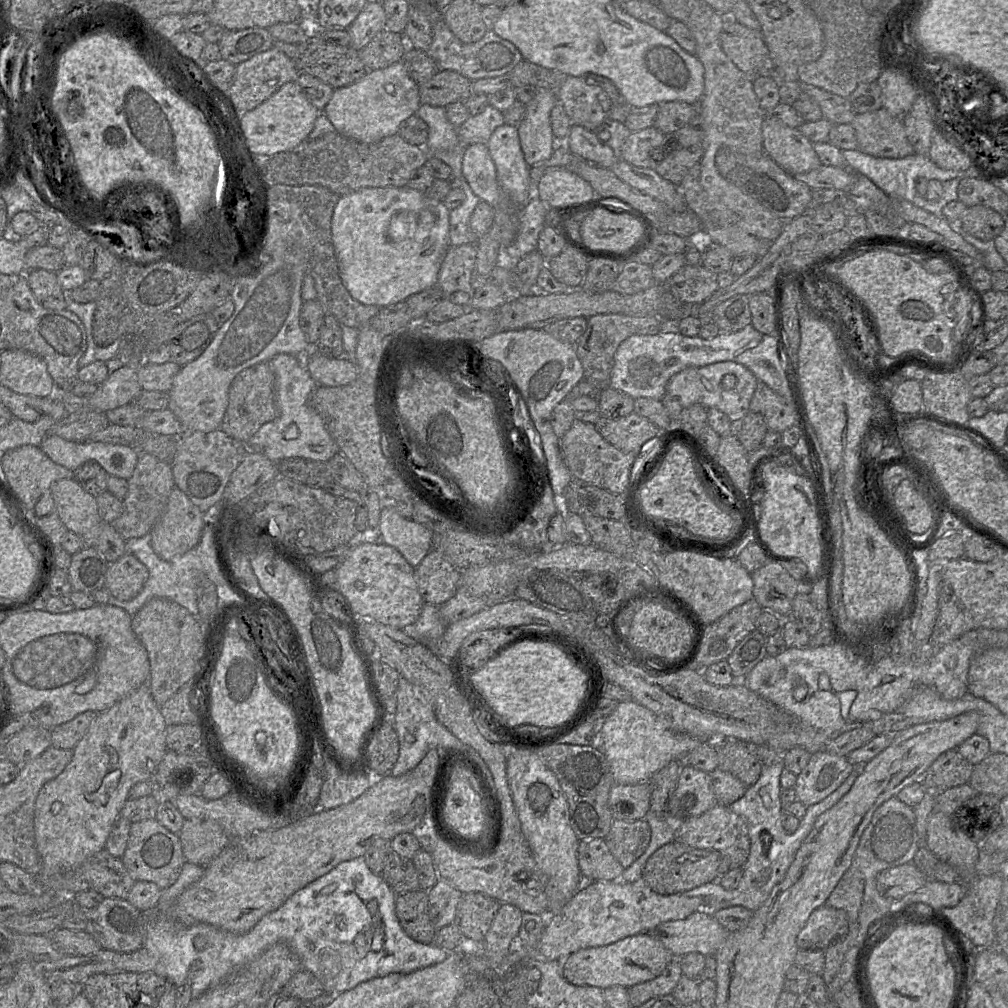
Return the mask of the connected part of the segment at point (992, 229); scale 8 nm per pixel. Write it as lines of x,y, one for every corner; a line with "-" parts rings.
983,205
970,206
957,223
965,233
982,241
994,240
1005,227
1005,216

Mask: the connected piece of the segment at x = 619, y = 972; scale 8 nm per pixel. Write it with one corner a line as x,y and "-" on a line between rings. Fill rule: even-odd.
640,933
606,946
580,949
577,952
570,954
562,961
562,971
564,978
569,983
576,986
593,986
606,989
611,986
619,985
629,988
659,976
673,958
675,958
673,954
661,941
651,936
649,933

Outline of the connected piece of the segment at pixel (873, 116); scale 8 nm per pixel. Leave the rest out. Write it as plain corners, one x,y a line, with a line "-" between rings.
884,107
875,111
856,114
850,124
856,132
858,150
863,153
889,159
900,159
914,154
902,119
895,118

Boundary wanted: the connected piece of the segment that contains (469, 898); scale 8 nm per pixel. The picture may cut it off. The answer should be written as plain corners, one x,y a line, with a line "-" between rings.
462,893
457,904
454,924
462,938
482,942
500,903
483,893

